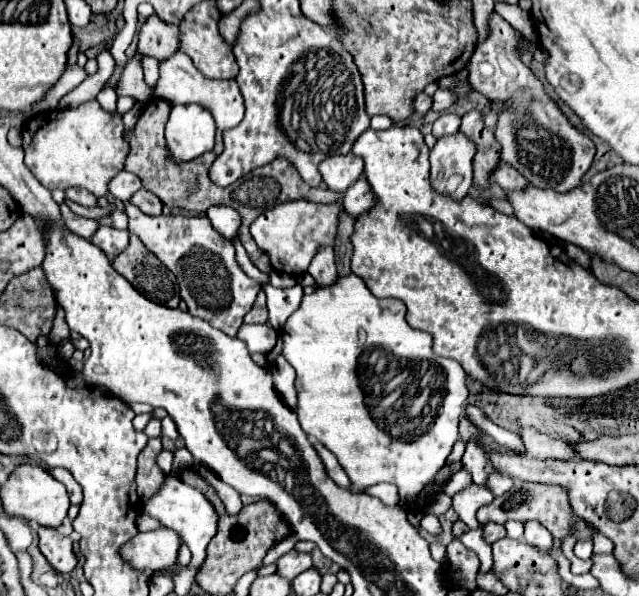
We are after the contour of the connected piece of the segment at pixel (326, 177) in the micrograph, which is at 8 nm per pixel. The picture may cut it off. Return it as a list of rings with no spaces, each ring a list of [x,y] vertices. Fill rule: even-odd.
[[[328,156],[320,164],[320,174],[324,184],[334,192],[346,192],[348,186],[352,186],[364,172],[364,162],[354,156]]]

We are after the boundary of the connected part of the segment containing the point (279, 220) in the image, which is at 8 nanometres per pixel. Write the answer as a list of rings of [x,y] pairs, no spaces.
[[[294,200],[278,204],[272,210],[266,210],[250,224],[250,234],[256,240],[258,248],[268,254],[270,264],[276,272],[302,276],[308,270],[308,264],[320,250],[320,246],[334,246],[338,234],[338,218],[344,214],[342,204],[314,204],[308,200]]]

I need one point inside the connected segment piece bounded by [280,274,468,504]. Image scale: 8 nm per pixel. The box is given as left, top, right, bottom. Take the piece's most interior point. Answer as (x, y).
(340, 379)

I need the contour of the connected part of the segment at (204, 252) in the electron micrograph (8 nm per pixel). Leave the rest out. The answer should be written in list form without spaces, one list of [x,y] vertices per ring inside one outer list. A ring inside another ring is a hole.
[[[126,204],[124,212],[130,218],[128,230],[138,234],[144,246],[174,272],[188,312],[206,320],[224,334],[236,336],[244,314],[250,312],[256,302],[260,284],[242,272],[234,256],[234,246],[216,234],[206,216],[148,216],[132,204]]]

